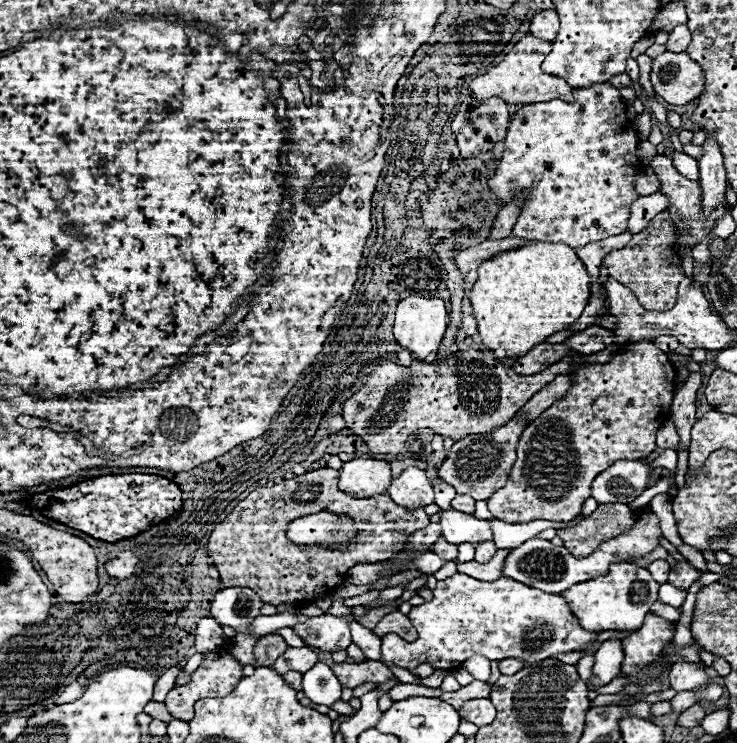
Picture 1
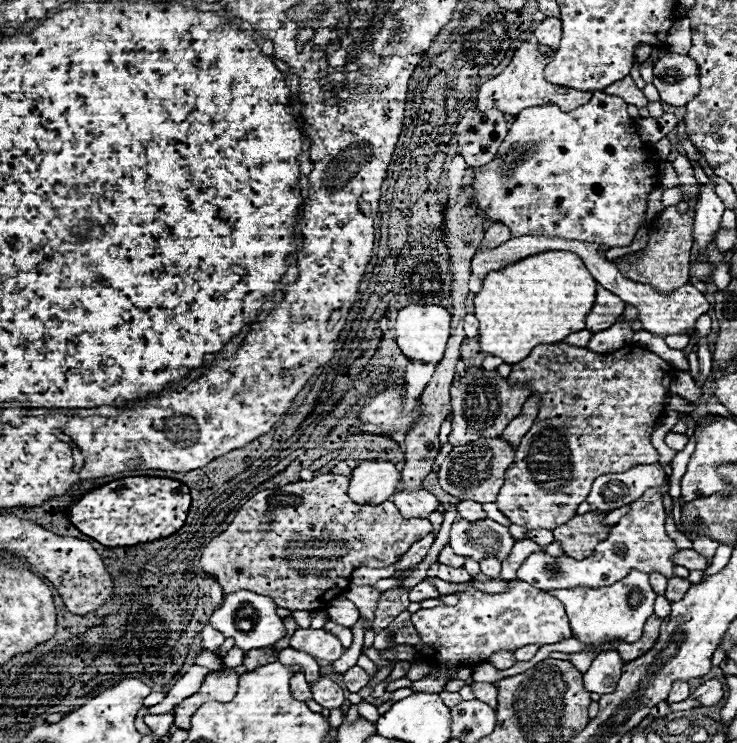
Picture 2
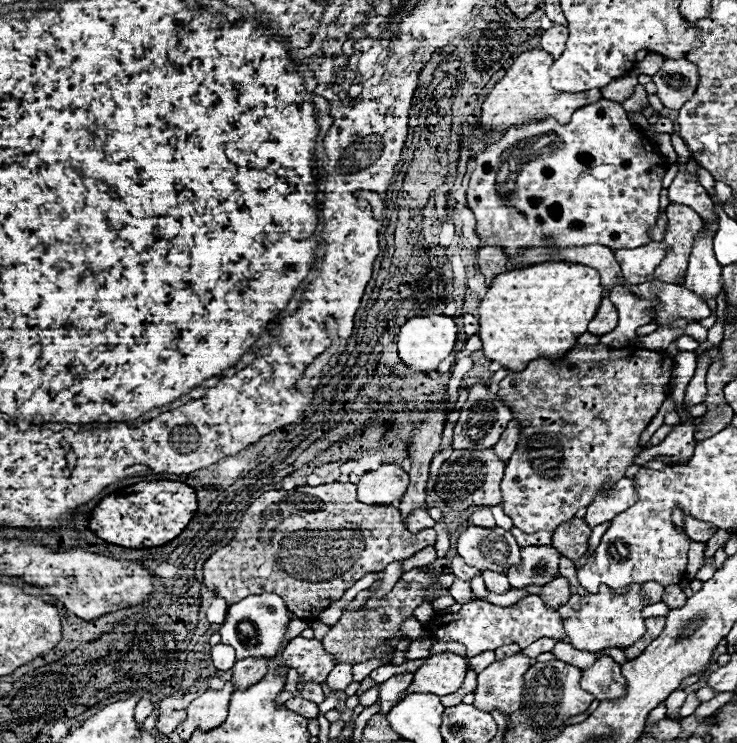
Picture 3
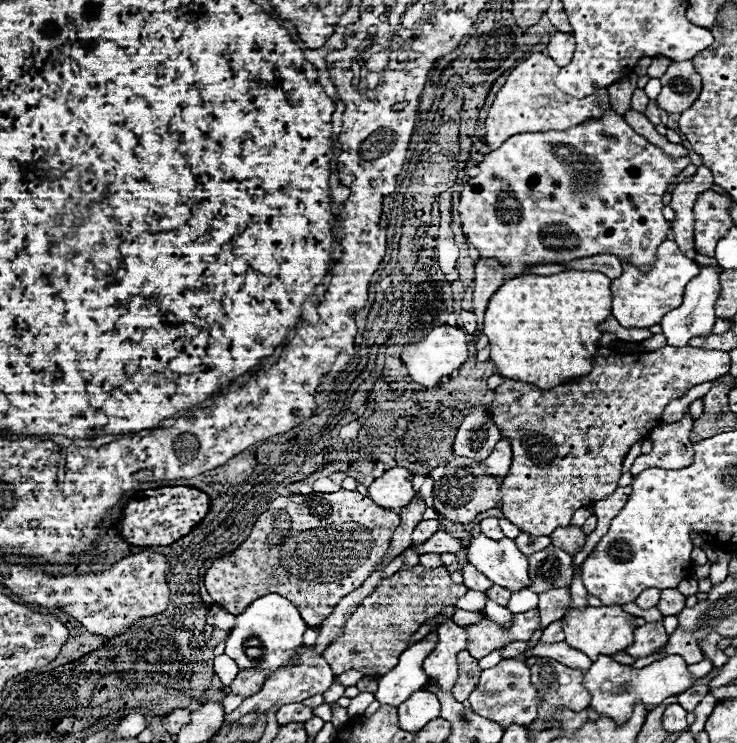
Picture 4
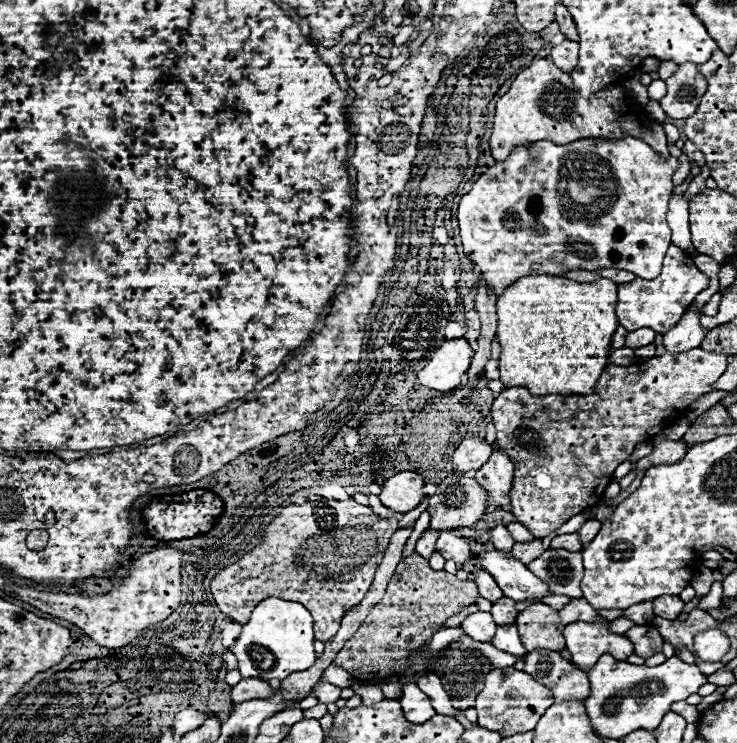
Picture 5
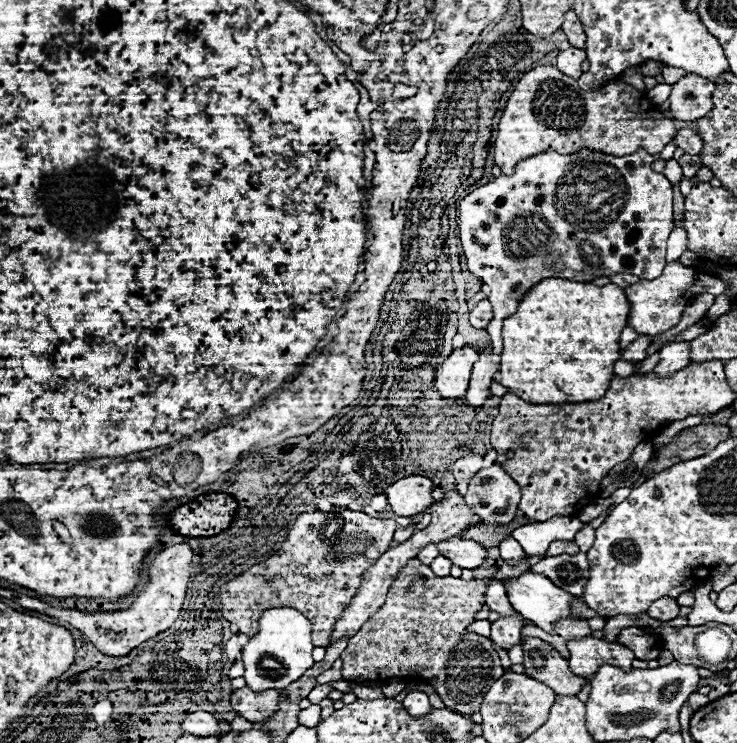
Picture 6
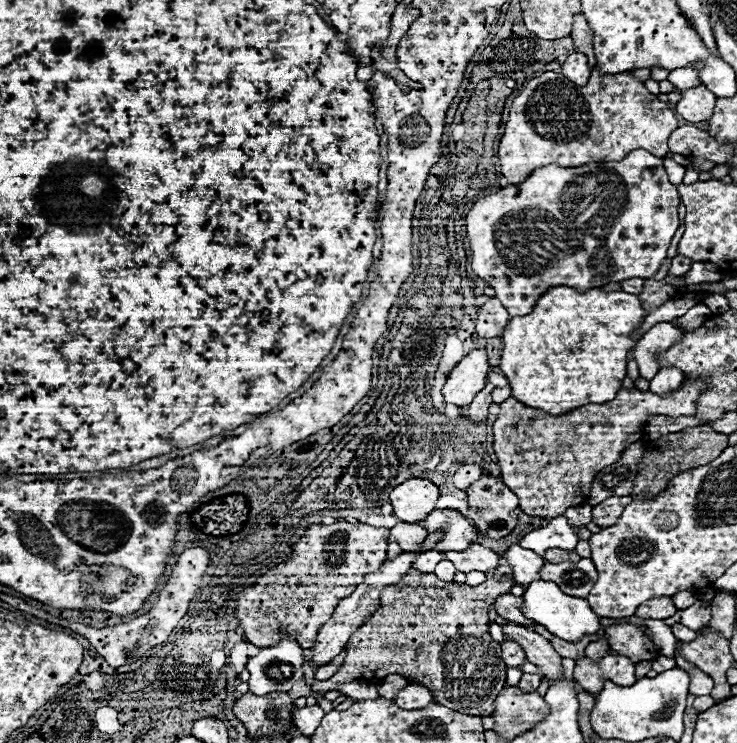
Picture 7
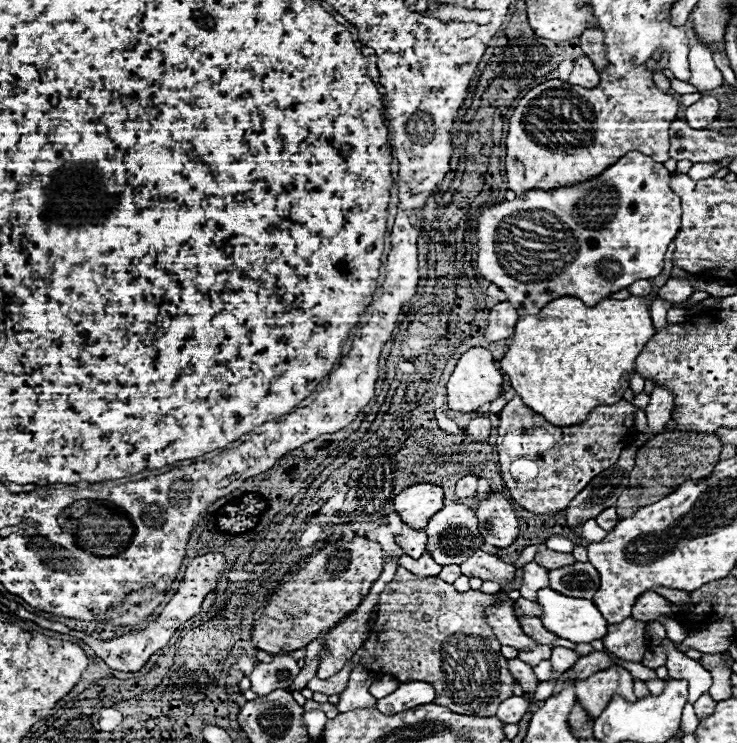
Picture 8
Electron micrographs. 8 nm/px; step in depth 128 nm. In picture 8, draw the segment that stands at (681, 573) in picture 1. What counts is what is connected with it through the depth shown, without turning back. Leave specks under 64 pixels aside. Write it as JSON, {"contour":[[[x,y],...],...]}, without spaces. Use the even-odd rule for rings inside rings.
{"contour":[[[644,592],[632,608],[632,618],[640,622],[650,622],[660,616],[668,616],[668,612],[670,612],[670,604],[666,598],[662,598],[656,592]]]}

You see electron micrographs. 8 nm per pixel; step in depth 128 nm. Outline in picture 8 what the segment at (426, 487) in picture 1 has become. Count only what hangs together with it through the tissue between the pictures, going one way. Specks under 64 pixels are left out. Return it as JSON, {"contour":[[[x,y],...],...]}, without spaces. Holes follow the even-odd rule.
{"contour":[[[424,552],[420,558],[410,558],[410,556],[402,556],[400,560],[398,560],[398,566],[402,566],[402,568],[406,568],[408,572],[412,572],[412,574],[416,574],[416,576],[438,576],[440,574],[440,564],[436,564],[434,560],[432,560],[432,556],[428,554],[428,552]]]}

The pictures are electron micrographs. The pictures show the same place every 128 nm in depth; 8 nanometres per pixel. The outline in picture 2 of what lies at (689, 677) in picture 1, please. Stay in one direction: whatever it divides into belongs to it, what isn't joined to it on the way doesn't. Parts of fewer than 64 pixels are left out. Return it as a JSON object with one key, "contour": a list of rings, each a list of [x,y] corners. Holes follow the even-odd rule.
{"contour":[[[678,682],[678,684],[672,686],[670,696],[666,698],[666,702],[668,702],[668,704],[676,704],[676,702],[686,700],[688,696],[690,696],[690,688],[688,688],[688,684],[686,684],[686,682]]]}

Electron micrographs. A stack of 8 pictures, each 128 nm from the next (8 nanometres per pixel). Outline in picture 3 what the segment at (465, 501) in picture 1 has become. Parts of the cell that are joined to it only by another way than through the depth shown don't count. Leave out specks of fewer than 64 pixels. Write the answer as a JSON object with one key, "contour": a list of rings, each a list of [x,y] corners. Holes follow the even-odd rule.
{"contour":[[[482,506],[470,516],[470,522],[480,528],[496,528],[496,520],[494,520],[490,508],[482,508]]]}

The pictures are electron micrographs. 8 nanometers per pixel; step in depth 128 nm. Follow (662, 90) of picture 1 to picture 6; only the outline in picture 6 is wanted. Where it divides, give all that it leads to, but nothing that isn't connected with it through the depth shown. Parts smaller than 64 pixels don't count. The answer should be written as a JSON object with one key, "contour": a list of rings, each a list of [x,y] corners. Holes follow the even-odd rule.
{"contour":[[[688,74],[680,82],[672,84],[672,94],[668,98],[670,112],[676,120],[700,120],[712,110],[712,92],[716,86],[710,80]]]}

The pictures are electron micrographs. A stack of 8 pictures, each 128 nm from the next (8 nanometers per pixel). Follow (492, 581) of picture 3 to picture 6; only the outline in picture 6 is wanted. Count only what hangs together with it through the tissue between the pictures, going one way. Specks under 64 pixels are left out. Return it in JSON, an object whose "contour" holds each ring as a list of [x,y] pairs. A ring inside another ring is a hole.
{"contour":[[[502,616],[500,620],[492,622],[492,640],[502,648],[510,650],[520,644],[520,628],[522,628],[522,616]]]}

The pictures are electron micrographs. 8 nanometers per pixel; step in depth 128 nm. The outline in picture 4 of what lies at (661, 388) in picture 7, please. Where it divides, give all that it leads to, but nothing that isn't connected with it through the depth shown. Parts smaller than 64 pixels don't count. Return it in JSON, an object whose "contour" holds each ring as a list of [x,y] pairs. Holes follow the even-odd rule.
{"contour":[[[702,266],[700,274],[694,280],[688,282],[688,288],[686,288],[686,294],[684,294],[684,302],[680,304],[680,308],[668,312],[662,318],[660,326],[662,326],[662,334],[666,336],[666,344],[668,346],[682,348],[682,346],[686,346],[696,336],[708,336],[708,334],[712,334],[714,322],[716,322],[714,302],[718,298],[718,290],[720,290],[720,282],[718,282],[716,268]]]}

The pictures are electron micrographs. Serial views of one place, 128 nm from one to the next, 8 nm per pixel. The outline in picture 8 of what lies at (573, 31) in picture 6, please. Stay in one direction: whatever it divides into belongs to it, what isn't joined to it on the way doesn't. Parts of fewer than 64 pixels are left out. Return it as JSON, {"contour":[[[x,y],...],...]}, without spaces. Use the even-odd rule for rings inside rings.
{"contour":[[[586,30],[582,36],[580,36],[580,46],[584,50],[584,54],[594,62],[594,66],[598,70],[604,70],[608,66],[608,60],[606,60],[606,46],[604,46],[604,32],[600,30]]]}

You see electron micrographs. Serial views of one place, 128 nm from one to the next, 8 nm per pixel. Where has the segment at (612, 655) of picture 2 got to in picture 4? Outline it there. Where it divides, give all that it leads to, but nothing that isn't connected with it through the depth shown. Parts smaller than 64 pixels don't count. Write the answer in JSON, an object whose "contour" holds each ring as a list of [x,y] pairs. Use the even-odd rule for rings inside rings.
{"contour":[[[600,656],[596,662],[592,662],[590,670],[584,674],[584,686],[592,694],[590,708],[596,710],[598,714],[612,718],[618,726],[628,722],[628,718],[634,712],[634,706],[638,702],[644,702],[646,712],[652,712],[656,706],[662,704],[662,700],[670,696],[680,696],[688,688],[692,688],[696,678],[688,672],[688,664],[680,656],[666,656],[660,662],[654,662],[646,668],[630,668],[626,664],[616,662],[612,656]]]}

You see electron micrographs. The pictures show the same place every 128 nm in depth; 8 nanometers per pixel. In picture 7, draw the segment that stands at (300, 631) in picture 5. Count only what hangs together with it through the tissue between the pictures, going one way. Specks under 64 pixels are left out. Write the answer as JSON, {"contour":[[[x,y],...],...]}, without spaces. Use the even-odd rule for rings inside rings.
{"contour":[[[294,638],[280,640],[278,646],[272,648],[260,648],[258,656],[252,656],[246,664],[250,672],[250,692],[256,696],[264,696],[268,692],[288,692],[302,676],[304,676],[304,656],[302,648],[296,644]]]}

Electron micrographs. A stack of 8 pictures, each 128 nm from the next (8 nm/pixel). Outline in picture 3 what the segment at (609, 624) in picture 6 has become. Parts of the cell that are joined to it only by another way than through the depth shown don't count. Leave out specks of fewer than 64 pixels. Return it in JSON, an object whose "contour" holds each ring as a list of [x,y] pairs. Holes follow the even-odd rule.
{"contour":[[[646,582],[646,584],[642,584],[640,596],[644,596],[644,602],[654,604],[656,600],[662,600],[662,592],[664,592],[664,588],[658,582]]]}

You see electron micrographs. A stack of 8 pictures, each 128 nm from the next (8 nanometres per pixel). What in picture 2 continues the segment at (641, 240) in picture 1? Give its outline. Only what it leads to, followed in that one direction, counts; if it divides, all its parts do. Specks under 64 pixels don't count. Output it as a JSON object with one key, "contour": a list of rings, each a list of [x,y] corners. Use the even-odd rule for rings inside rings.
{"contour":[[[676,206],[666,208],[662,216],[658,216],[654,222],[650,222],[650,240],[648,240],[646,248],[642,250],[644,256],[640,256],[634,262],[626,262],[624,258],[616,258],[614,264],[618,264],[620,272],[626,278],[656,286],[664,294],[688,284],[688,280],[690,280],[688,278],[688,260],[690,260],[690,248],[692,248],[692,220],[694,220],[694,216],[696,216],[694,210],[686,210],[684,214],[680,214]]]}

